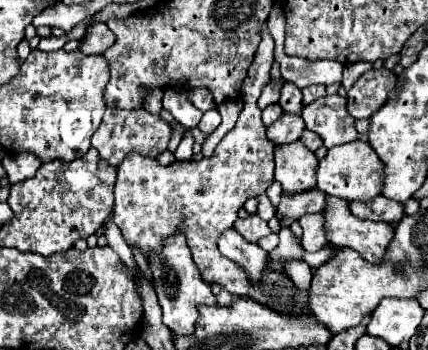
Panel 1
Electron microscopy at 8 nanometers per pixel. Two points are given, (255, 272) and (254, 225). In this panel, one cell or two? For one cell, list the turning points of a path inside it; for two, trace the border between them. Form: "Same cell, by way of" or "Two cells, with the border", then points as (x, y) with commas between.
Two cells, with the border (234, 227), (239, 233), (241, 233), (241, 235), (247, 241), (257, 243)

